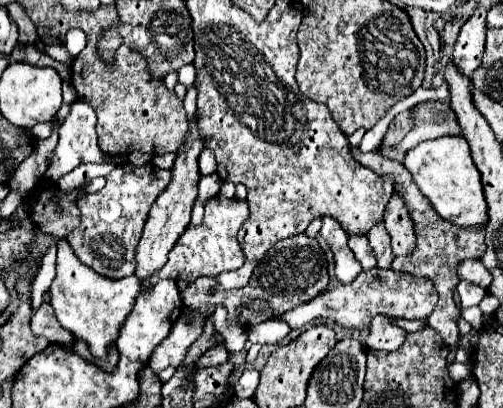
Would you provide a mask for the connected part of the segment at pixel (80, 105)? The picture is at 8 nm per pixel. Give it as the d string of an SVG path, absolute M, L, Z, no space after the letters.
M75 101L71 105L71 113L69 117L63 121L63 125L59 127L59 143L55 147L55 155L51 161L51 167L45 173L45 179L49 181L57 181L61 175L73 171L75 167L79 167L81 163L119 163L119 157L111 157L107 153L103 153L97 145L97 133L95 133L95 111L89 103L85 101Z

